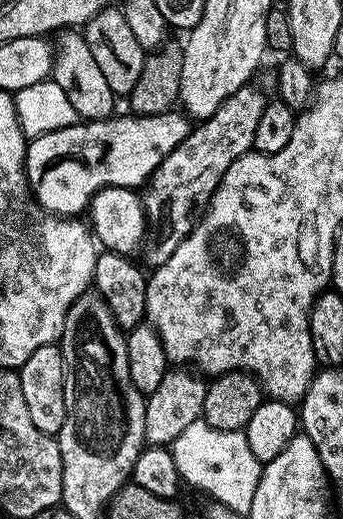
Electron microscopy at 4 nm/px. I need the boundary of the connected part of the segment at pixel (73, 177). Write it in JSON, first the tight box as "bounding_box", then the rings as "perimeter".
{"bounding_box":[24,111,189,218],"perimeter":[[[169,111],[158,114],[142,114],[140,116],[127,115],[128,117],[113,115],[101,121],[84,121],[83,123],[77,123],[70,127],[62,127],[58,131],[50,131],[46,135],[38,135],[37,137],[31,138],[31,140],[28,141],[24,169],[28,172],[28,186],[32,189],[32,196],[35,197],[43,209],[51,213],[56,213],[60,217],[75,218],[87,210],[88,204],[92,201],[92,196],[94,196],[99,189],[105,189],[106,187],[126,187],[127,189],[139,190],[141,187],[147,185],[148,176],[160,166],[162,159],[166,159],[166,155],[170,155],[170,151],[174,151],[174,147],[178,147],[178,143],[182,143],[182,139],[186,139],[189,126],[187,124],[176,125],[176,117],[174,114],[175,112]]]}

